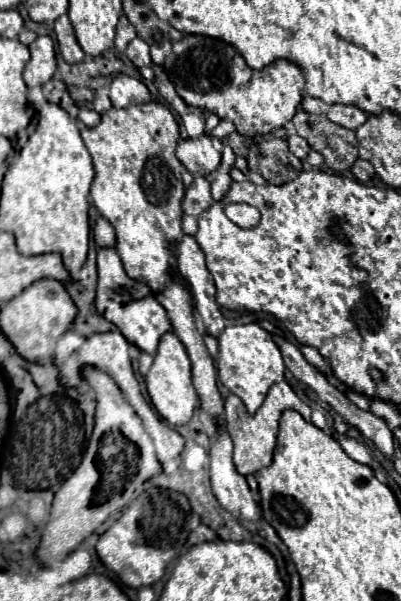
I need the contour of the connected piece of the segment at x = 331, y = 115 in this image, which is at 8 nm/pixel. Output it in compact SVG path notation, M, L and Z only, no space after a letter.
M332 105L328 111L328 119L346 129L356 129L368 119L368 113L358 109L356 105Z

